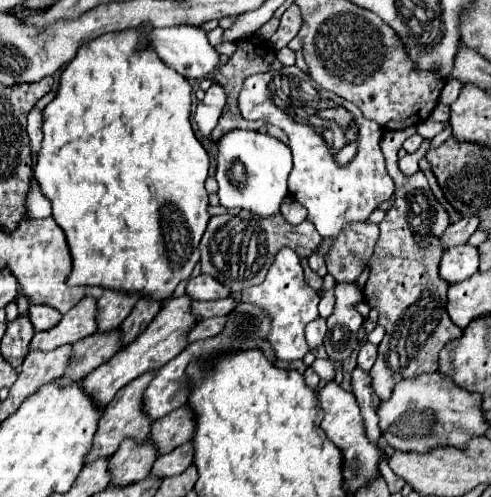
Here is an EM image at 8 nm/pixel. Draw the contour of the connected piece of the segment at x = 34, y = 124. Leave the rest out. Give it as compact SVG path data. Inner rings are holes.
M32 110L28 114L28 136L30 136L30 148L34 154L40 152L40 142L42 142L42 112Z

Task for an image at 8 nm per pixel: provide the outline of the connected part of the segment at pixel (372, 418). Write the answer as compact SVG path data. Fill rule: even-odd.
M356 368L352 372L352 392L354 392L356 400L358 400L368 440L374 442L374 444L378 444L378 438L382 436L382 432L380 432L380 426L378 426L376 406L380 404L380 398L376 398L376 392L372 390L372 378L370 378L370 374L366 374L360 368Z

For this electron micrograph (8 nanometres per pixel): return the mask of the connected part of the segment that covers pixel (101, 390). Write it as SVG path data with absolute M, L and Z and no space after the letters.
M186 294L166 302L162 306L162 310L158 312L158 316L148 324L144 334L140 334L140 338L136 338L136 342L132 342L132 346L124 346L124 350L118 350L118 354L114 354L108 362L104 362L104 366L98 366L96 370L92 370L92 374L88 374L88 378L84 378L86 392L90 396L94 396L94 400L100 406L106 406L114 398L114 394L122 386L126 386L130 380L138 378L140 374L144 374L148 370L158 370L166 362L170 362L174 356L178 356L188 344L186 332L196 322L196 318L190 314L190 302L192 302L192 298Z

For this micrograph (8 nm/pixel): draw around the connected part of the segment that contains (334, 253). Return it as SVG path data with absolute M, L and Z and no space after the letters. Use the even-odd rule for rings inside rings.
M354 222L344 228L326 258L328 272L336 282L354 282L360 278L366 268L364 262L372 256L379 234L378 226L366 222Z

